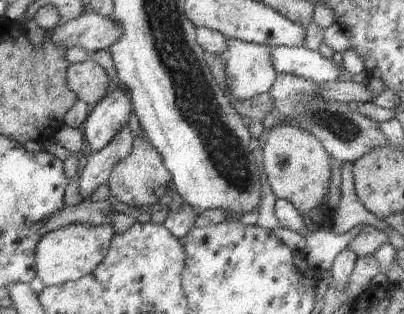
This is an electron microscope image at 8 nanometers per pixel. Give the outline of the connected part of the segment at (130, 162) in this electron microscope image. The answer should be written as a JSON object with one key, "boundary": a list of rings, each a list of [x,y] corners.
{"boundary":[[[142,137],[135,139],[132,146],[131,155],[125,157],[123,161],[115,165],[110,181],[108,182],[112,195],[124,204],[130,207],[149,207],[157,208],[159,206],[159,199],[164,195],[170,194],[175,189],[174,178],[171,171],[166,167],[165,159],[159,152],[157,147],[146,138]]]}

